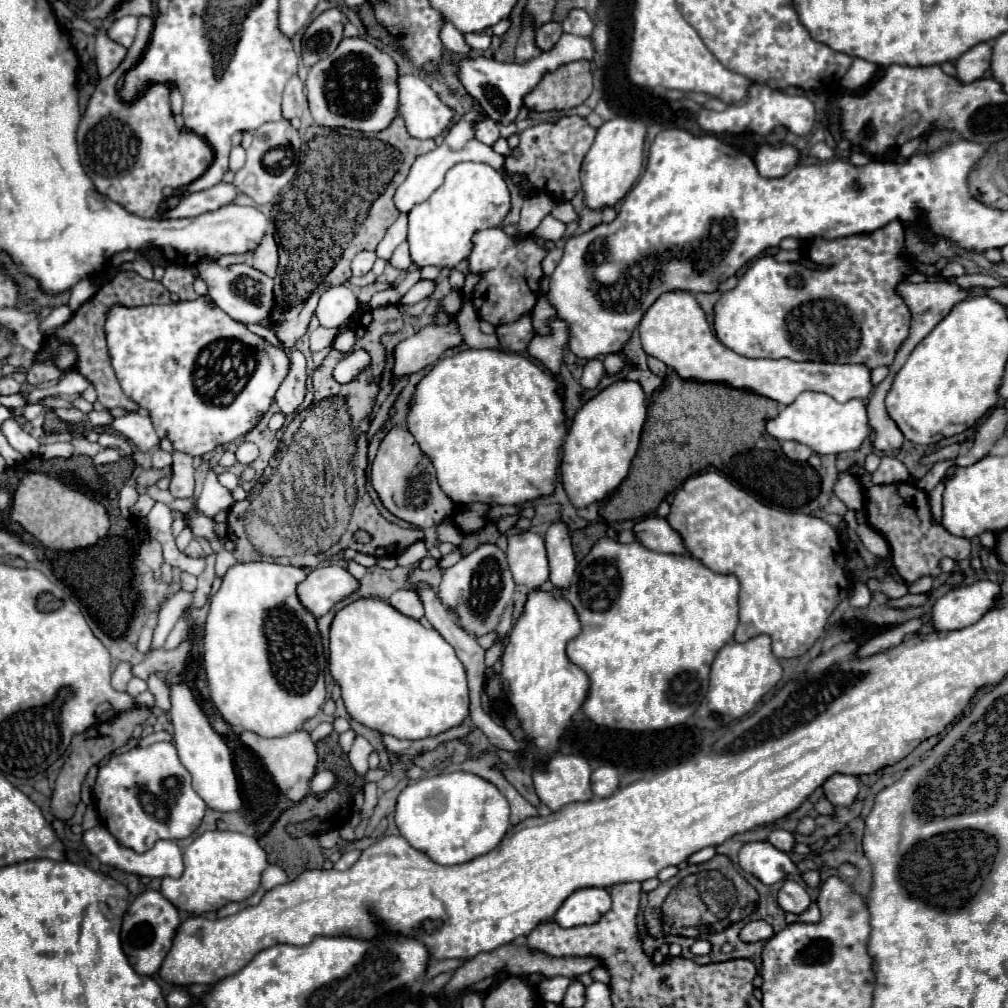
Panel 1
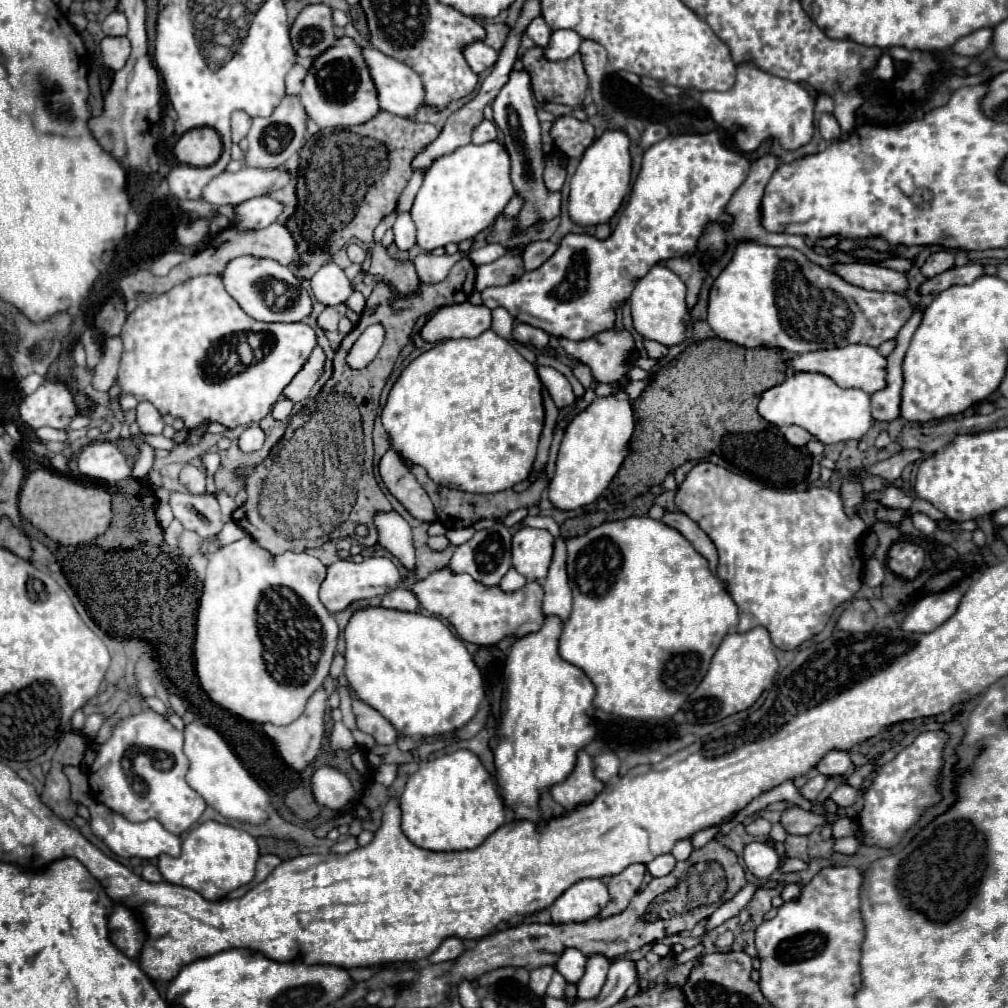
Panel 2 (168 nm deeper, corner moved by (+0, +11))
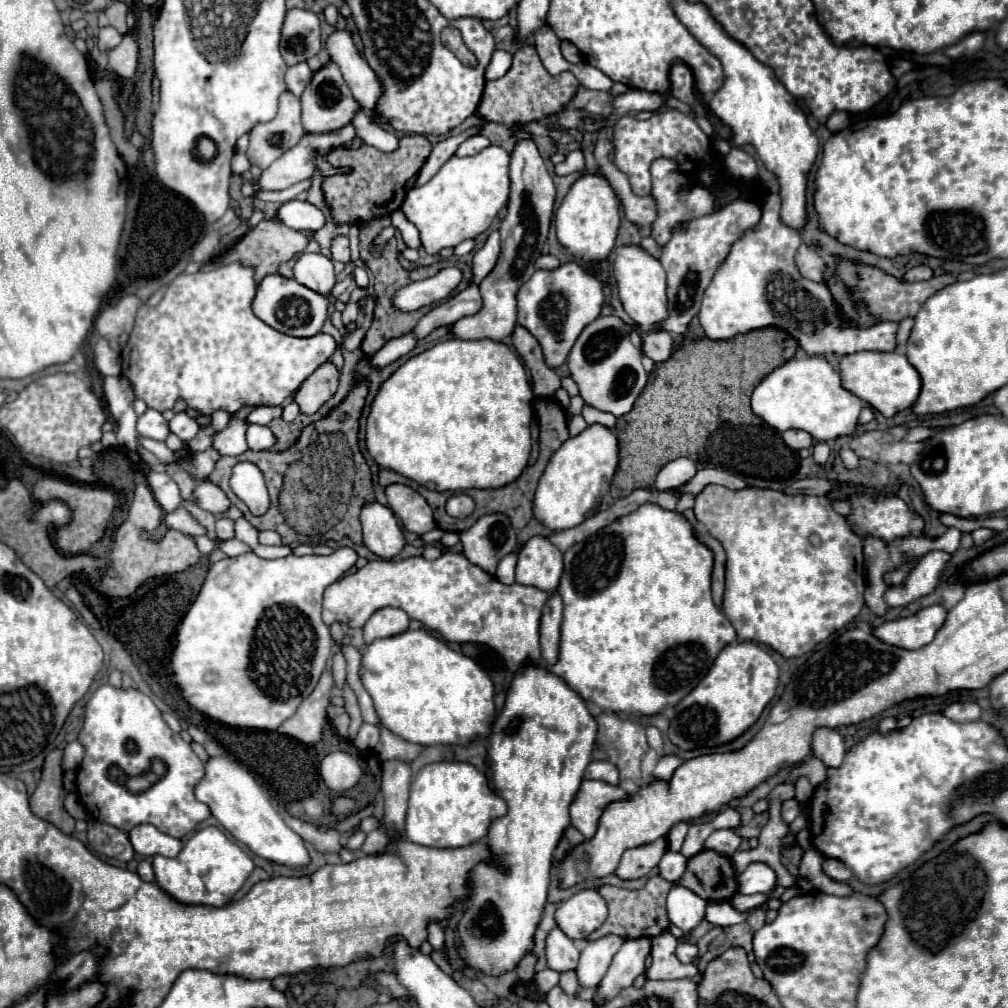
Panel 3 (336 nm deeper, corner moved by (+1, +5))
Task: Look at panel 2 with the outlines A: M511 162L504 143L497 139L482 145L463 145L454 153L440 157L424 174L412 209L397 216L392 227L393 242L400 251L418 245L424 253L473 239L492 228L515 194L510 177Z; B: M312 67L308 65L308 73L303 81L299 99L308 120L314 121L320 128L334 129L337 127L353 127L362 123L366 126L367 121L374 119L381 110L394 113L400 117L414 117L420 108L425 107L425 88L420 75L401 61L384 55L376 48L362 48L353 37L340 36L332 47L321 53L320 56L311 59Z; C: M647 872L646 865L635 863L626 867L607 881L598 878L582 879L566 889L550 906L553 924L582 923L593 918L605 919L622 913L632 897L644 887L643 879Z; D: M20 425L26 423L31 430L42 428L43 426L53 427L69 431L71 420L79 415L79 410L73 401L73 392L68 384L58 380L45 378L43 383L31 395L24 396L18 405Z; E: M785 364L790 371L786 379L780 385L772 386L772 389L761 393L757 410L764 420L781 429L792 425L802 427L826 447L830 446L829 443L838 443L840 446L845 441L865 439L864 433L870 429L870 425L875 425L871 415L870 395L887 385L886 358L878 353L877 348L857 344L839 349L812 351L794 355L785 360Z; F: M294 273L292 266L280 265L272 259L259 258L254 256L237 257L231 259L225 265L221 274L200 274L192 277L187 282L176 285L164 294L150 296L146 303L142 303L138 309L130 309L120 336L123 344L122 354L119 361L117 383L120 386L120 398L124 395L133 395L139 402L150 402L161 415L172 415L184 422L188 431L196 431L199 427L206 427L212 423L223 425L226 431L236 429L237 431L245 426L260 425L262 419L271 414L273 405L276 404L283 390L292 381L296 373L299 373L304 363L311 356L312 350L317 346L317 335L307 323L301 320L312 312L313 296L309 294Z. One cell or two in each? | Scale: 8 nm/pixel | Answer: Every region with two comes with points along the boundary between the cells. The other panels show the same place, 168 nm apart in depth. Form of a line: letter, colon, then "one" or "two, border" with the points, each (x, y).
A: two, border (409, 211), (415, 228), (416, 242)
B: two, border (362, 48), (360, 52), (370, 70), (381, 109)
C: two, border (606, 881), (609, 901), (599, 911), (597, 917)
D: one
E: two, border (789, 372), (819, 372), (825, 374), (843, 388), (859, 388), (869, 395)
F: two, border (221, 274), (222, 284), (227, 293), (254, 318), (263, 322), (301, 321)

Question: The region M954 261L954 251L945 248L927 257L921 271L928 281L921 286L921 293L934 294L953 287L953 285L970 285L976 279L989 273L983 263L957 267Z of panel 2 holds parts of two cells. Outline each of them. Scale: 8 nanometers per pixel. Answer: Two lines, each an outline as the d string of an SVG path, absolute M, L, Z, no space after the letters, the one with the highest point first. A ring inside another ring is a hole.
M942 249L942 251L936 251L932 253L922 265L922 273L928 279L933 278L936 275L940 275L940 273L944 273L944 271L948 271L948 269L952 269L955 267L955 253L954 251Z
M983 263L966 264L962 267L955 266L948 269L948 271L944 271L944 273L940 273L940 275L929 278L921 286L921 293L934 294L953 287L953 285L970 285L976 279L980 279L980 277L984 277L988 273L989 271Z

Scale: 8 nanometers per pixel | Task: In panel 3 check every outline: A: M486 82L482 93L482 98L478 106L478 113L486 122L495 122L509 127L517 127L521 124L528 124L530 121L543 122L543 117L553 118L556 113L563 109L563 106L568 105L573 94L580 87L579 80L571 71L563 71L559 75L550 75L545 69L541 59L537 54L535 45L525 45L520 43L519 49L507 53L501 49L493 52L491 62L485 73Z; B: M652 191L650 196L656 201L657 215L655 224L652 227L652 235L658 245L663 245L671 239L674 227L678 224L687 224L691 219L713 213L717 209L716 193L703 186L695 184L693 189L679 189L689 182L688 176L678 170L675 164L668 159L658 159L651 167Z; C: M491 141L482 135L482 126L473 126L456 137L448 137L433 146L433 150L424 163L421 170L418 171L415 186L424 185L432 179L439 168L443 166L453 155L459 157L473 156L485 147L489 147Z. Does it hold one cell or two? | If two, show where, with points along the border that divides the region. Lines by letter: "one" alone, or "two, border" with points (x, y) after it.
A: two, border (513, 52), (511, 54), (511, 63), (506, 73), (500, 78), (486, 80)
B: one
C: two, border (481, 134), (471, 135), (454, 151), (455, 153)

